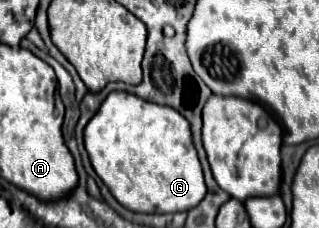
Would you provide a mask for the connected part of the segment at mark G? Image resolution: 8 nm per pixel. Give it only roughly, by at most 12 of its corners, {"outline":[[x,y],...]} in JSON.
{"outline":[[112,92],[88,122],[96,174],[132,212],[206,196],[178,110]]}

